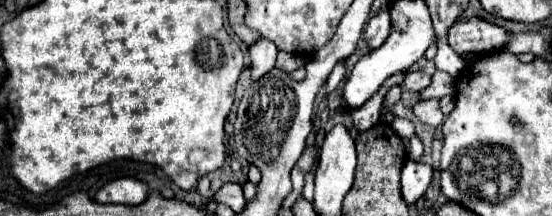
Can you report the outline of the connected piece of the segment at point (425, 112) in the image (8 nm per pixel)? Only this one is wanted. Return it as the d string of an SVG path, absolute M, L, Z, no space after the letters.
M434 98L434 100L422 100L422 102L418 102L418 104L414 106L414 116L416 116L422 124L432 126L432 128L438 128L438 126L442 124L442 120L444 120L444 114L442 114L436 98Z

